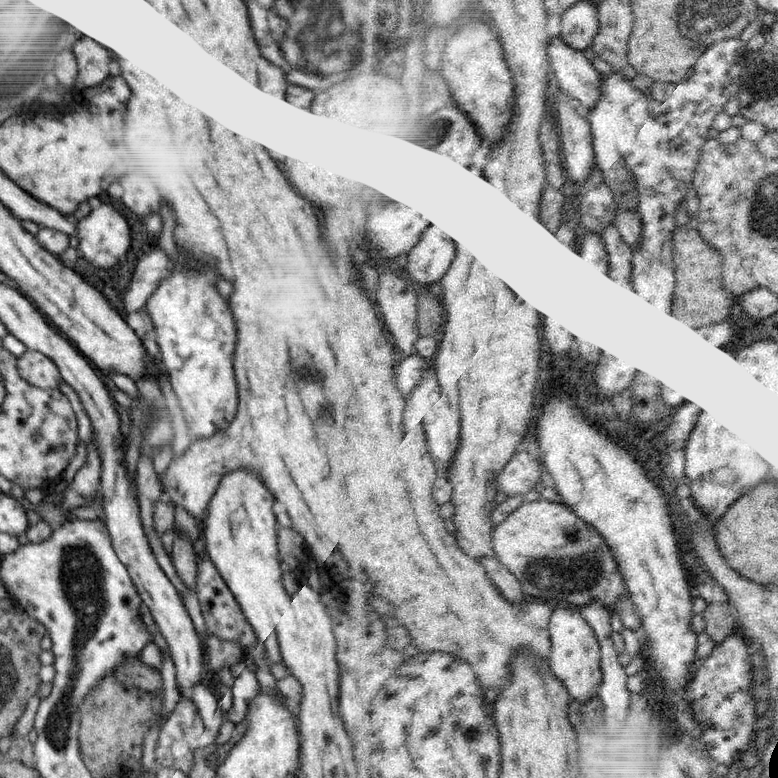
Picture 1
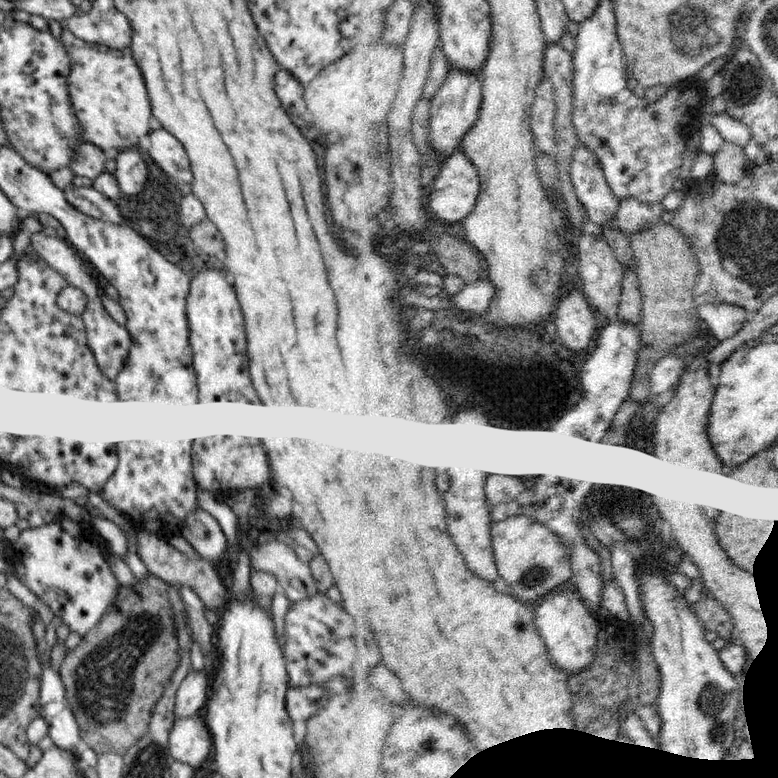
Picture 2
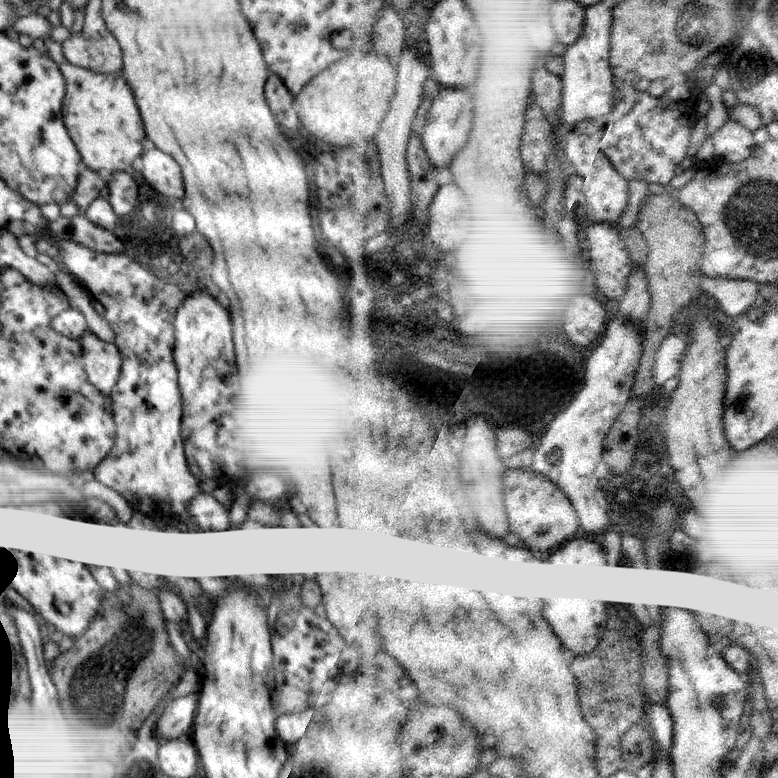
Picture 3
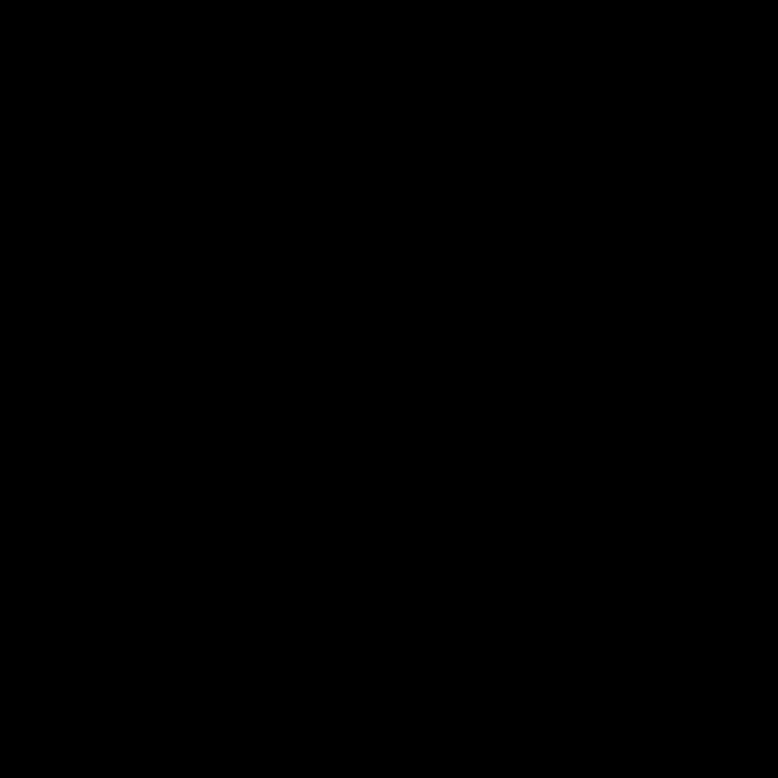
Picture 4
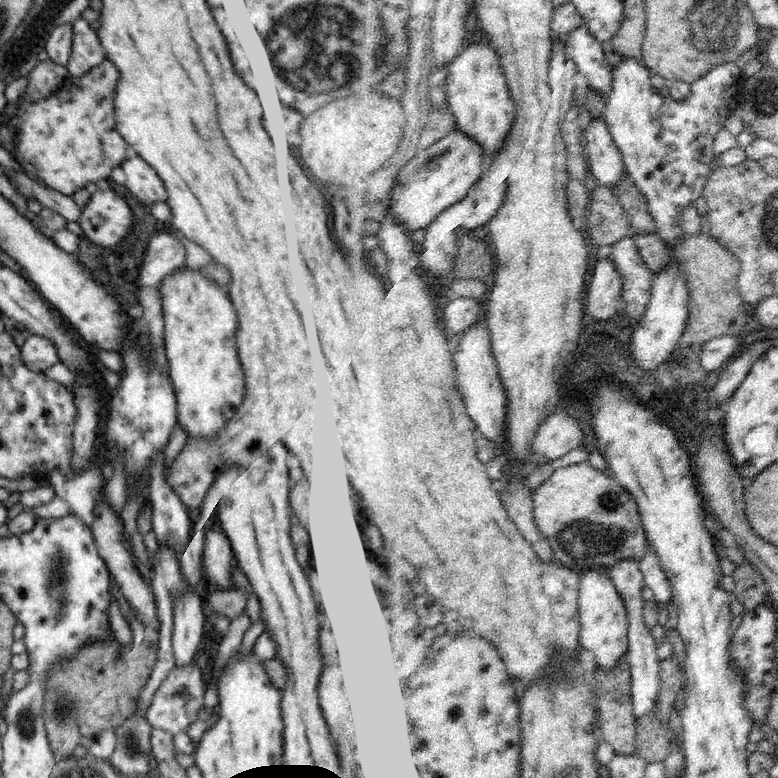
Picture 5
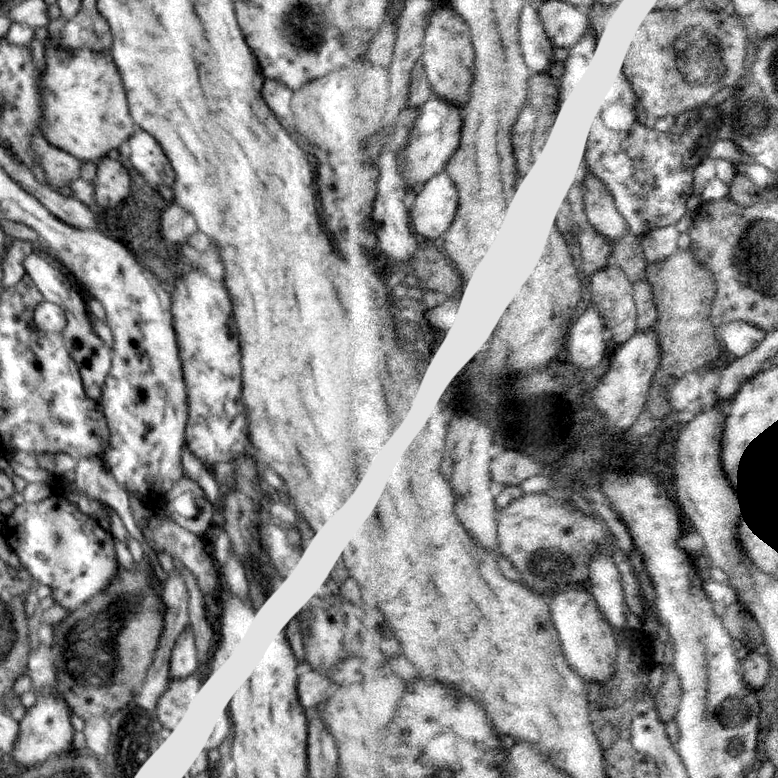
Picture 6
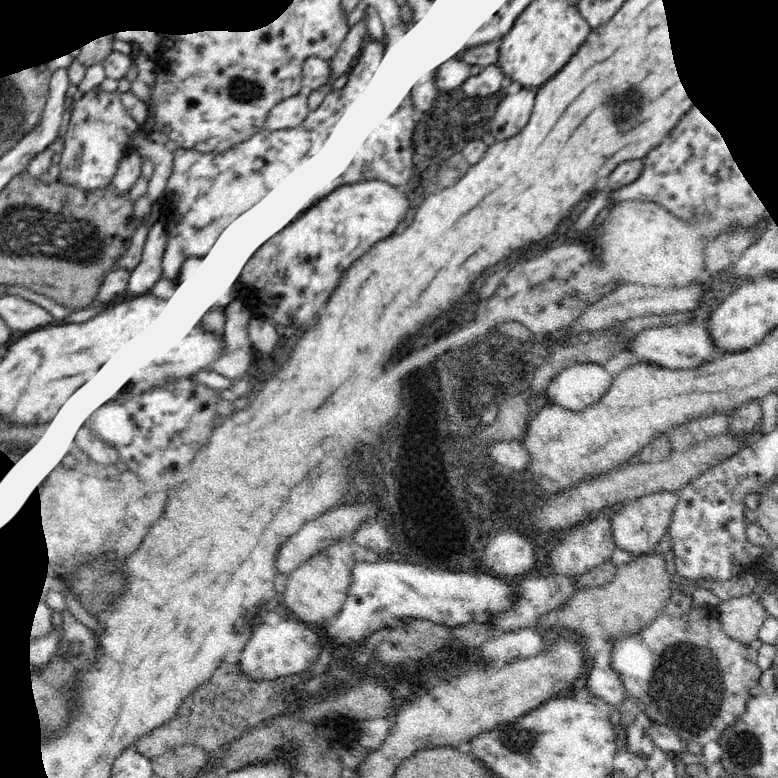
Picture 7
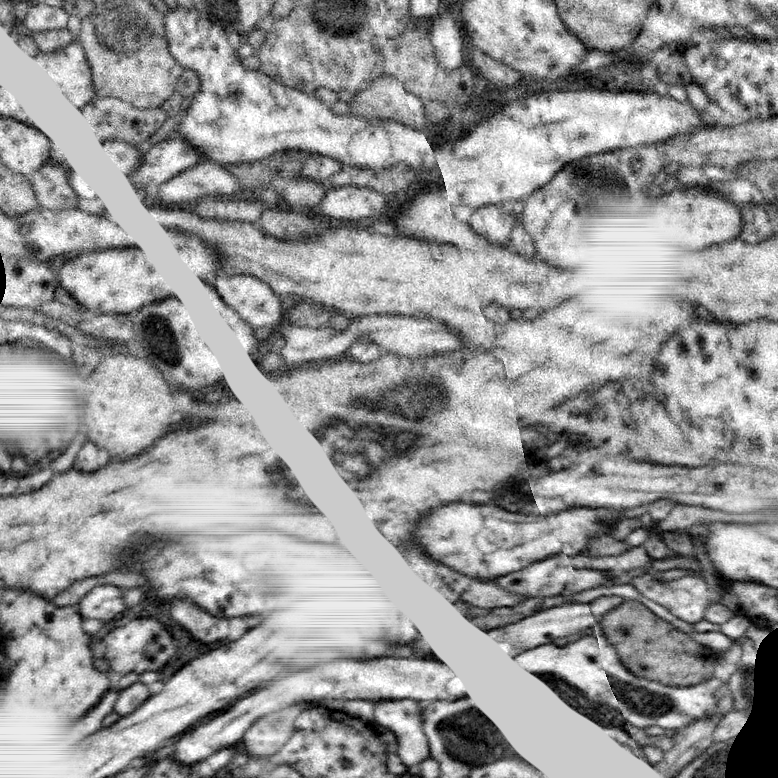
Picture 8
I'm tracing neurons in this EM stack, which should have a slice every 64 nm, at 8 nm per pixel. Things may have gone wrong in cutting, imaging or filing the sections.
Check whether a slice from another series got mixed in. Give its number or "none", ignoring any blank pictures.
none

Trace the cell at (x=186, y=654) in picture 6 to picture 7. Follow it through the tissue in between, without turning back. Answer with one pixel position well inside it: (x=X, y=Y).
(x=22, y=316)

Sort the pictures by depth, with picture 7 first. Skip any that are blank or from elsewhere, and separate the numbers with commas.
7, 3, 2, 6, 5, 1, 8

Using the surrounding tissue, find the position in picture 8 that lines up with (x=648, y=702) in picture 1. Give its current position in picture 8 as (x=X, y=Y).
(x=743, y=156)

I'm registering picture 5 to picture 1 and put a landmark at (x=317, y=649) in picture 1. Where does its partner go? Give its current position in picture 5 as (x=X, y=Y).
(x=305, y=631)

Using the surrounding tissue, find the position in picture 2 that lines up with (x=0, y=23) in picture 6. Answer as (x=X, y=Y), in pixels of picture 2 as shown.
(x=20, y=17)

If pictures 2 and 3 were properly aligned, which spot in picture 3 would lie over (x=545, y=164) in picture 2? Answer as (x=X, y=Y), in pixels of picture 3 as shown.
(x=536, y=192)

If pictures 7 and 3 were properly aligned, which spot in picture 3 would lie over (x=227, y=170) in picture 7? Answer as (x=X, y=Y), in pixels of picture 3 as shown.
(x=131, y=439)

